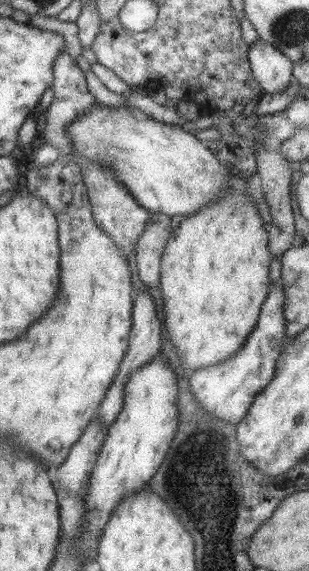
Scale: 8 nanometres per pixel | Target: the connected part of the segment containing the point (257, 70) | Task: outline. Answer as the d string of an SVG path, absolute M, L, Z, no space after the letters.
M257 39L248 46L247 58L253 78L263 94L283 91L292 79L292 60L264 40Z

